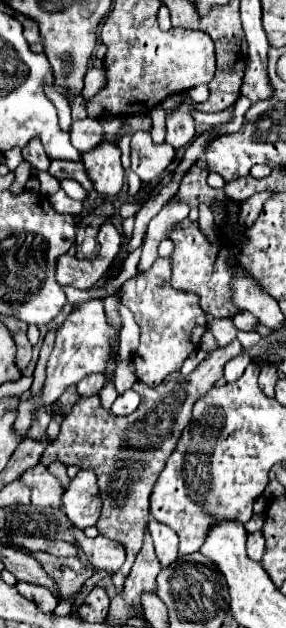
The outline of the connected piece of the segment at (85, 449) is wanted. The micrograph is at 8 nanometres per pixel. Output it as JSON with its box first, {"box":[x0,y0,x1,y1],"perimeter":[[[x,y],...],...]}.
{"box":[41,341,243,591],"perimeter":[[[233,341],[223,349],[215,349],[207,353],[205,361],[191,375],[183,377],[181,373],[171,373],[157,387],[147,387],[145,383],[135,381],[135,391],[141,395],[141,403],[129,417],[117,417],[103,411],[97,395],[79,397],[73,411],[61,423],[57,439],[51,441],[41,455],[41,463],[45,467],[59,461],[66,466],[79,463],[79,467],[89,467],[95,471],[101,499],[101,517],[95,527],[101,535],[123,543],[127,551],[123,567],[113,575],[113,585],[117,591],[123,589],[123,581],[127,579],[143,545],[143,531],[149,521],[149,495],[169,455],[173,453],[183,427],[191,419],[193,403],[223,377],[225,363],[239,355],[241,349],[243,347],[239,341]]]}

